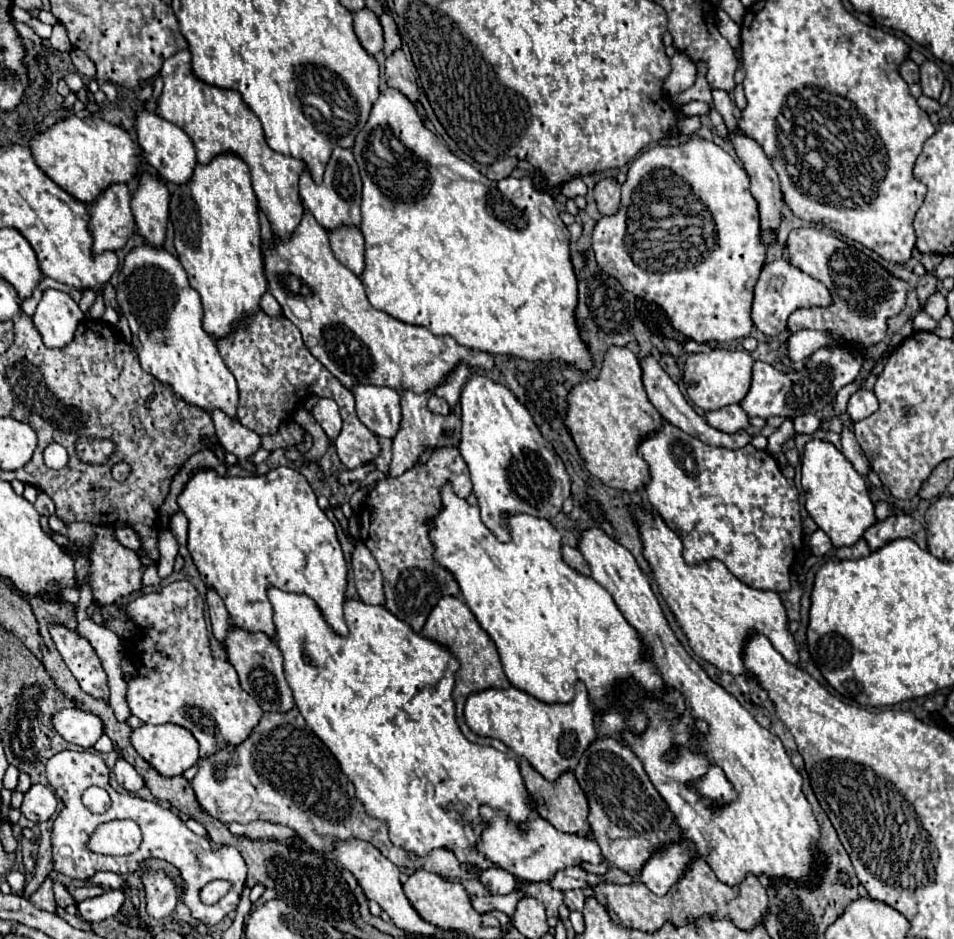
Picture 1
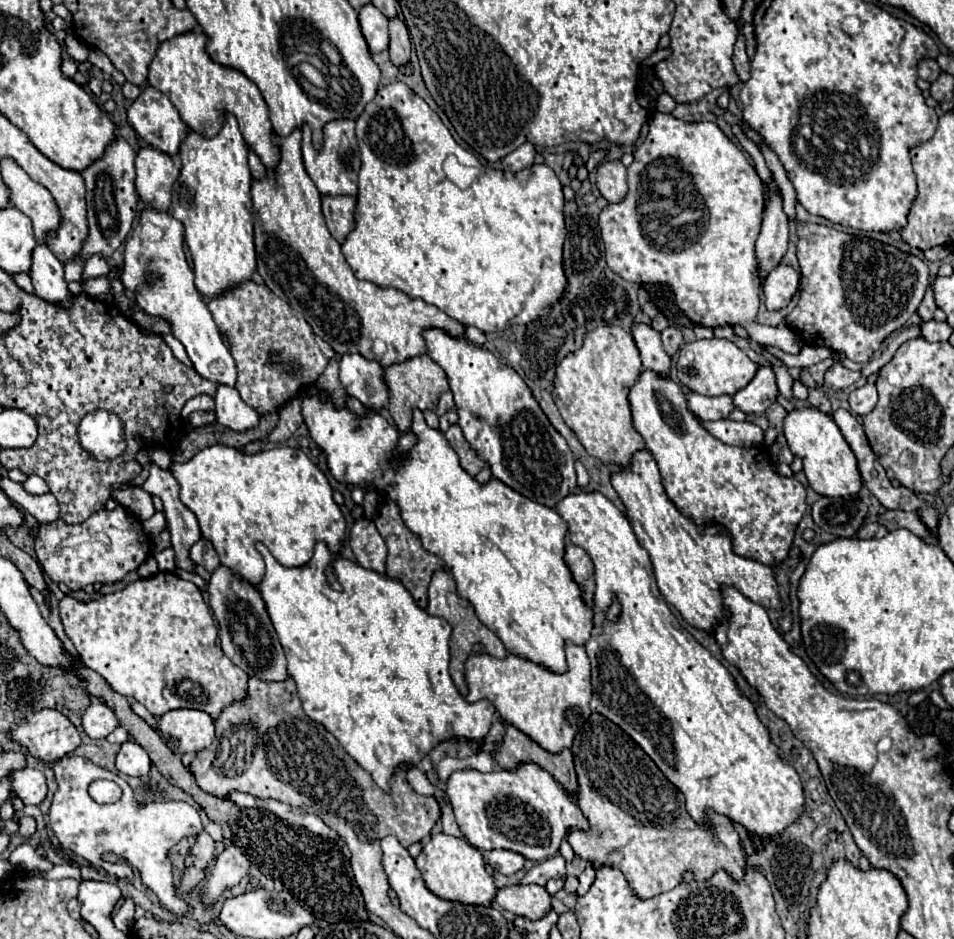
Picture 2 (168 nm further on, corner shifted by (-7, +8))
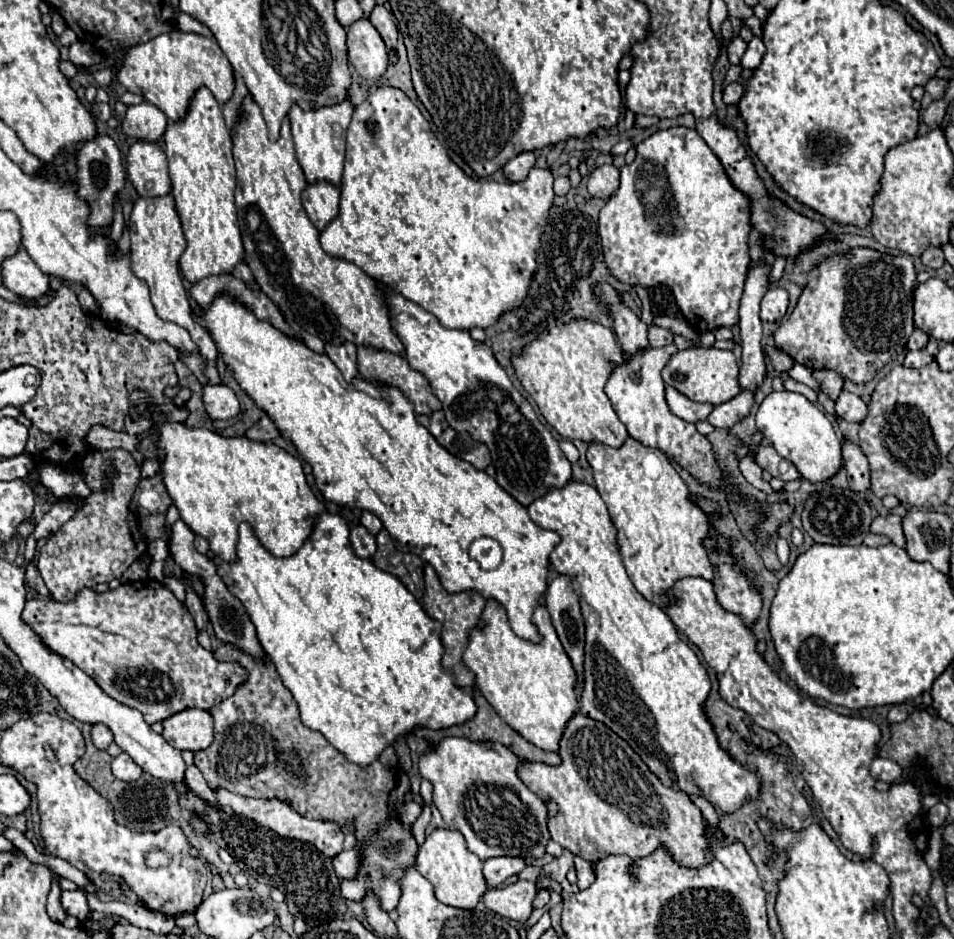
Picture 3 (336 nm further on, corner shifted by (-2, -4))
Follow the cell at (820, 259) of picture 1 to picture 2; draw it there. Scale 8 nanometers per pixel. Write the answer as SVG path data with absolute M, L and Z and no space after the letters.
M798 222L798 262L800 262L800 268L802 268L802 294L800 294L800 300L798 300L798 306L786 316L786 324L790 330L794 330L796 334L800 334L800 338L804 340L806 346L824 346L824 348L830 348L832 352L842 352L846 354L846 358L850 358L852 362L868 362L872 358L872 354L880 348L880 344L894 332L894 330L900 330L908 324L910 316L918 310L922 298L924 298L924 292L926 288L930 286L930 276L928 276L928 266L922 258L914 256L914 254L908 254L908 252L900 252L898 248L890 246L890 244L882 244L878 240L872 240L868 236L864 238L858 238L858 236L852 236L852 234L846 234L846 232L840 232L840 230L834 230L834 228L828 228L828 226L820 226L820 224L802 224Z

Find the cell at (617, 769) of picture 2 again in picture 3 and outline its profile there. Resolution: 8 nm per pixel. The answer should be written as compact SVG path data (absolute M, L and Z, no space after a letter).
M575 714L561 738L559 756L563 760L561 766L531 764L521 760L519 776L543 800L551 798L557 802L559 814L555 818L549 818L549 832L551 838L565 850L569 850L573 856L581 856L589 862L595 862L607 856L627 854L631 858L631 874L637 874L639 858L653 854L657 848L667 848L675 862L687 868L699 868L711 862L713 854L709 836L705 832L707 824L701 816L701 810L691 802L687 794L663 786L659 778L645 766L645 762L631 750L631 746L605 724L595 722L583 714Z

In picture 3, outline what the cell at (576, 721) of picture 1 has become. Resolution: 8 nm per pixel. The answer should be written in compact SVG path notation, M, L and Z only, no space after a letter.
M495 600L487 602L483 618L487 626L471 632L469 646L463 652L465 666L475 674L475 686L515 732L545 752L557 752L567 722L579 712L579 694L575 668L555 634L549 612L539 606L533 614L533 622L543 634L541 644L515 636L505 610Z

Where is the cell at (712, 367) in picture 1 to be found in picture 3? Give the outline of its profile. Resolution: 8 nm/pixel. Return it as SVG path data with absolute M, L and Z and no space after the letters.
M689 348L679 350L663 370L663 380L667 386L673 386L683 396L691 398L693 402L707 402L707 404L723 404L735 398L741 392L739 386L739 364L729 350L717 348Z

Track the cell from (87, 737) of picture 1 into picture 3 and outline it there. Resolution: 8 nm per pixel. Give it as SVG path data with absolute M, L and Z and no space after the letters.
M93 724L91 728L91 740L99 750L107 750L107 746L113 742L113 734L107 726L103 724Z

